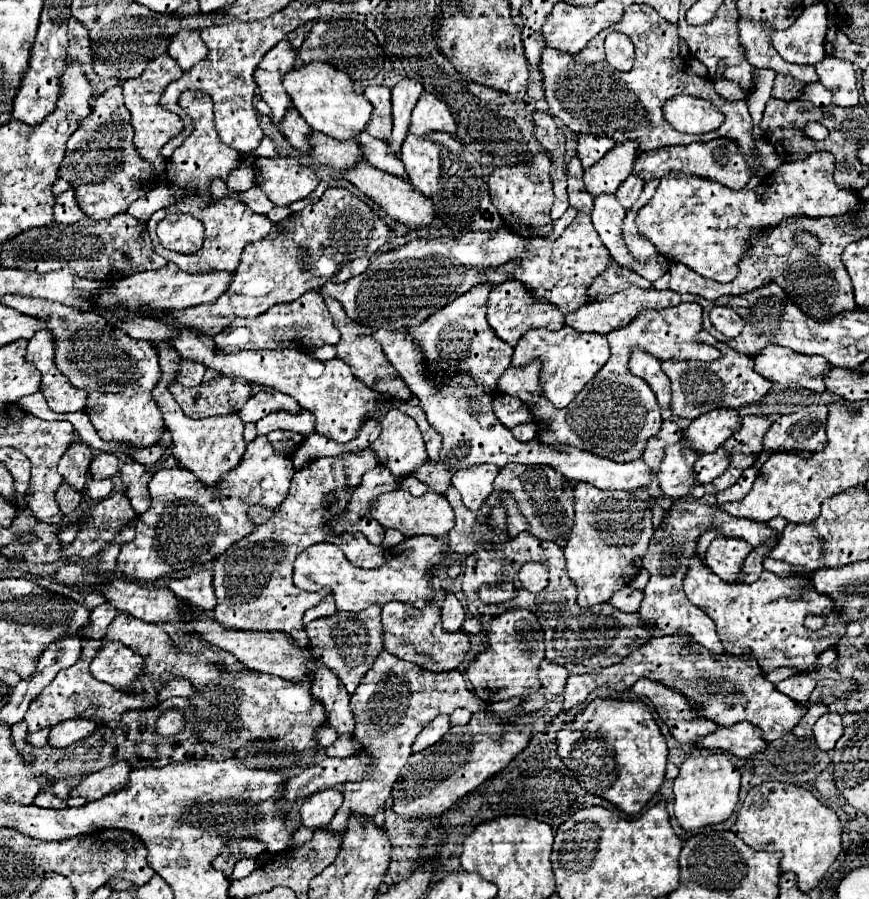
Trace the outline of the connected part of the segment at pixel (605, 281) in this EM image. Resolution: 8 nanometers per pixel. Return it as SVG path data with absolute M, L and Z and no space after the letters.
M614 262L608 266L608 270L588 288L588 298L590 302L596 302L596 300L604 300L608 298L610 294L614 292L620 292L620 290L626 290L630 286L636 286L636 288L650 288L652 284L646 280L646 278L640 278L636 274L632 274L632 270L624 270L620 266L616 266Z

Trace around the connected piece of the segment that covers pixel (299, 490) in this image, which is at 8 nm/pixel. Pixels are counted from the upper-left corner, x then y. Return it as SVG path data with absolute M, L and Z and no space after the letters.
M364 448L362 452L344 452L332 458L316 458L306 468L298 470L292 478L288 498L274 510L274 516L268 522L256 526L248 538L242 538L214 560L214 590L218 598L214 608L216 622L222 622L224 626L236 626L236 630L276 630L292 638L298 648L308 646L308 636L302 626L304 612L314 608L330 592L304 592L296 588L292 582L294 560L316 542L336 542L356 568L372 569L384 562L384 550L380 546L372 546L364 534L336 534L330 528L330 520L340 516L338 508L322 508L322 498L328 494L336 496L340 492L352 496L354 488L360 486L362 476L376 466L376 454L370 448Z

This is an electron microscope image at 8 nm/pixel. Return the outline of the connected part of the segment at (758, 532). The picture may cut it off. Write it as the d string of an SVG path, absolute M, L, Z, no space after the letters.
M676 500L672 504L672 508L666 512L660 528L656 528L656 532L650 540L650 546L648 546L646 554L642 556L642 568L648 570L650 580L644 588L644 600L640 604L638 614L640 614L640 620L642 620L644 626L658 628L658 630L652 630L654 638L670 636L678 630L684 630L698 644L706 646L714 654L724 654L726 650L724 650L724 646L722 646L722 642L716 634L714 622L698 606L692 606L692 602L688 602L688 598L682 590L682 580L688 572L690 558L696 554L698 538L706 530L720 530L722 536L742 538L752 546L760 546L760 542L770 542L772 538L778 540L778 534L762 522L752 522L752 520L746 520L746 518L732 518L730 514L724 514L716 506L706 506L698 500Z

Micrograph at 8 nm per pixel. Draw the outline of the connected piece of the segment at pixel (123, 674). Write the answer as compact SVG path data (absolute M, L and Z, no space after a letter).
M104 642L104 648L98 650L90 670L100 682L128 688L136 676L142 674L142 662L144 658L132 654L126 646L120 646L118 642Z

